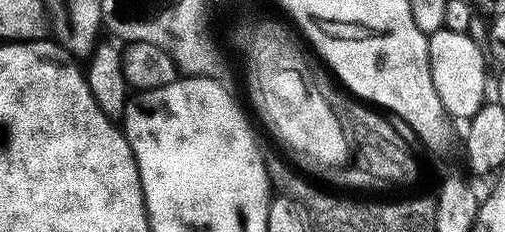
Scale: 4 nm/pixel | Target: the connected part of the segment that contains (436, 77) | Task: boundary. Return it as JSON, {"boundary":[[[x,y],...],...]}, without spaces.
{"boundary":[[[445,26],[439,27],[439,32],[429,37],[430,69],[436,94],[440,94],[440,102],[447,117],[454,119],[455,116],[461,122],[472,119],[482,109],[488,96],[487,57],[484,52],[482,57],[482,52],[472,37],[473,35],[465,32],[450,32]]]}

